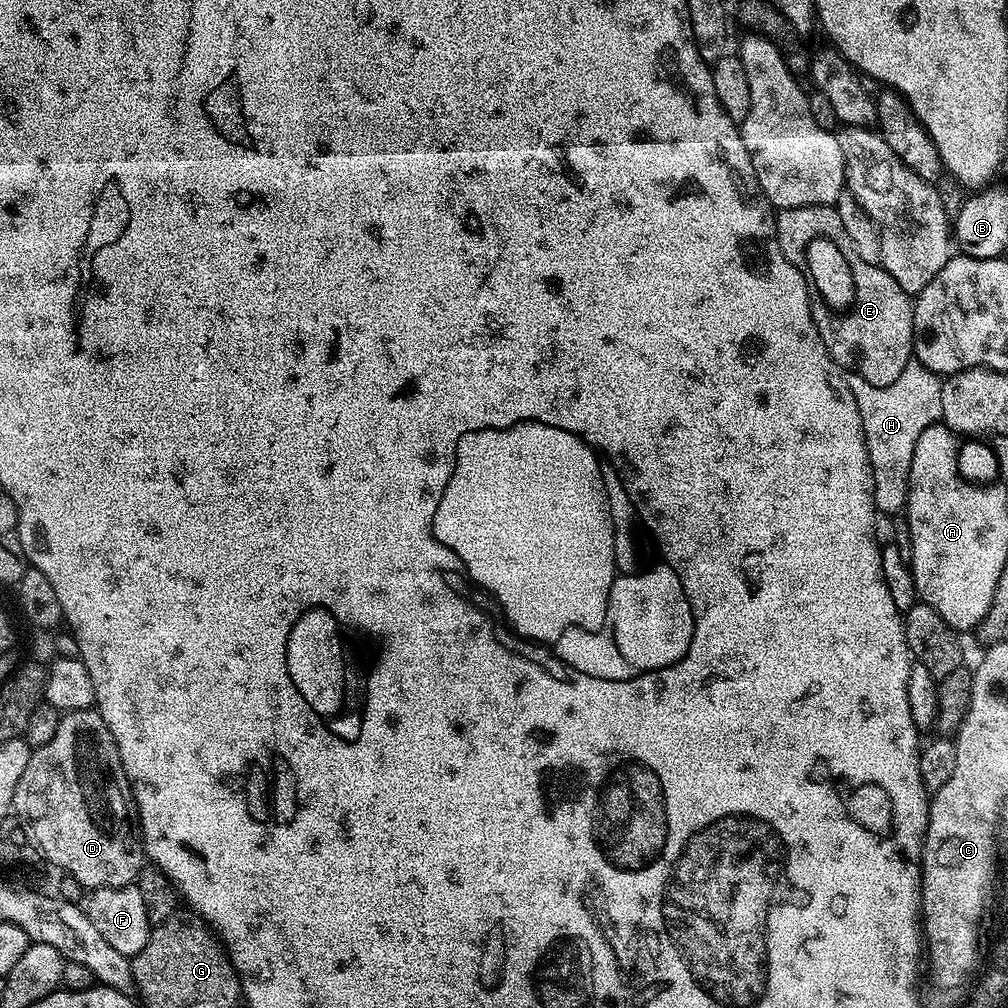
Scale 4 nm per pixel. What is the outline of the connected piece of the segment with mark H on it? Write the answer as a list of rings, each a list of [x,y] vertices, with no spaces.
[[[919,360],[908,361],[906,370],[890,382],[890,386],[874,386],[856,372],[844,376],[854,402],[858,402],[858,414],[862,418],[862,430],[866,438],[866,450],[874,474],[874,502],[877,513],[895,517],[905,511],[908,502],[908,479],[914,462],[914,445],[922,430],[941,423],[942,380],[936,373],[926,370]]]

